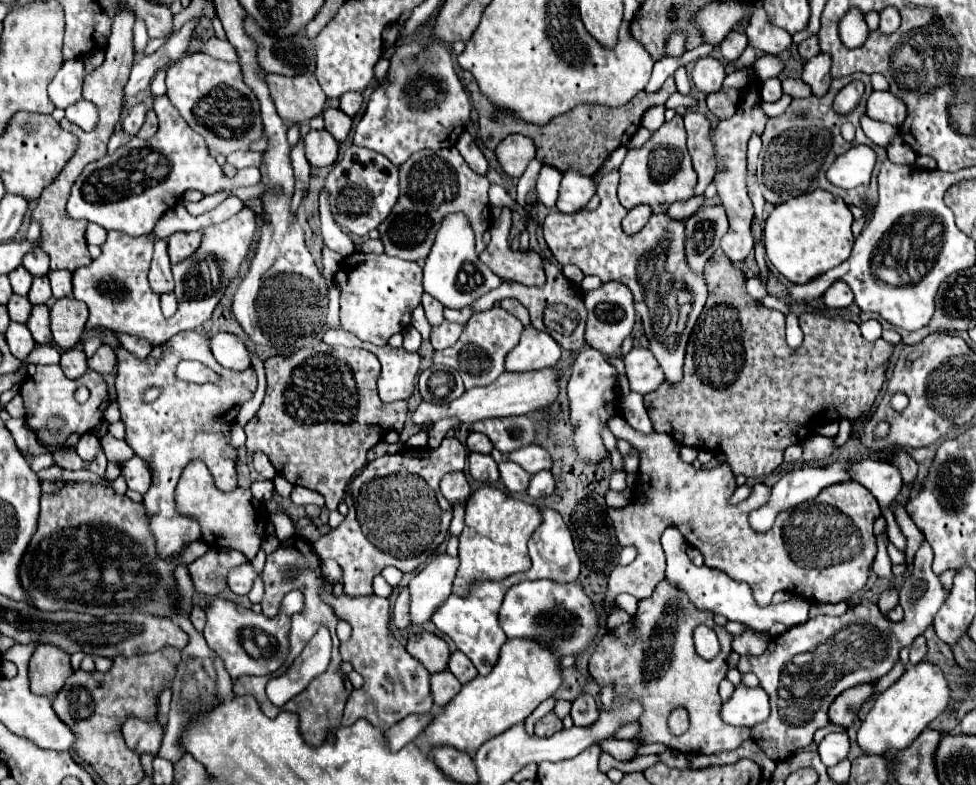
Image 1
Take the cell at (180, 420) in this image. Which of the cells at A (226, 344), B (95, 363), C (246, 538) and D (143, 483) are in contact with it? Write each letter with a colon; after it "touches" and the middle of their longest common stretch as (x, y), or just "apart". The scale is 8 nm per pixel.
A: touches (221, 364)
B: touches (116, 361)
C: touches (215, 486)
D: touches (147, 468)

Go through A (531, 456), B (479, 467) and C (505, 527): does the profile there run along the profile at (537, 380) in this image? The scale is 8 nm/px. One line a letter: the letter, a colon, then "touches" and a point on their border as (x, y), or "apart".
A: apart
B: apart
C: apart

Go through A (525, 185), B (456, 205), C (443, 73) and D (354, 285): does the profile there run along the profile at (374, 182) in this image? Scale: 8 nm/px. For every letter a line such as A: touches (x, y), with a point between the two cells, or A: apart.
A: apart
B: touches (395, 201)
C: touches (377, 152)
D: apart

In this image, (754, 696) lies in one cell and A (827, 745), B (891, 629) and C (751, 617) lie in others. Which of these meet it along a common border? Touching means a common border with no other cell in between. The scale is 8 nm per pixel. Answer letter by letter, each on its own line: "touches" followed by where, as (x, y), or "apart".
A: apart
B: touches (769, 704)
C: apart

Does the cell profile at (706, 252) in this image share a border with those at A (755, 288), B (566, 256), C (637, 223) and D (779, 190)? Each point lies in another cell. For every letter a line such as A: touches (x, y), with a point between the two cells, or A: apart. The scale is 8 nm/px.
A: apart
B: touches (684, 253)
C: apart
D: apart

